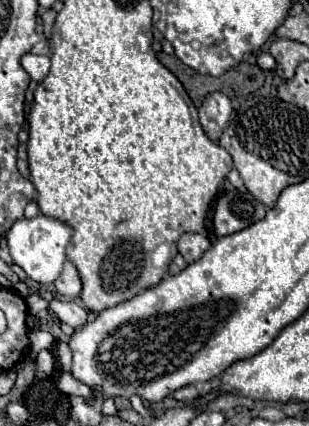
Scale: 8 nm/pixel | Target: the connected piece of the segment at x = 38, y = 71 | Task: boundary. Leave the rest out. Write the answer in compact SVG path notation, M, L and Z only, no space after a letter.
M26 53L26 55L22 57L22 67L30 73L30 77L32 77L34 81L40 83L40 81L48 75L48 71L50 71L50 59L48 59L46 55Z

